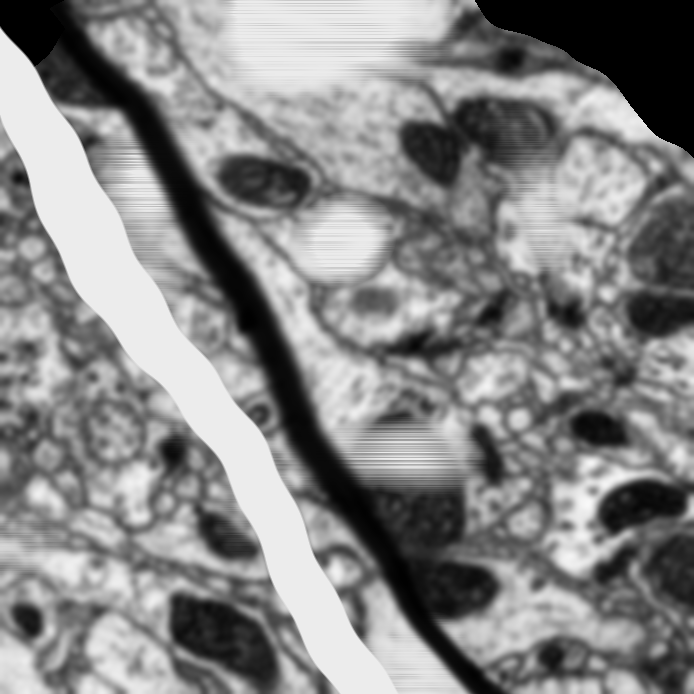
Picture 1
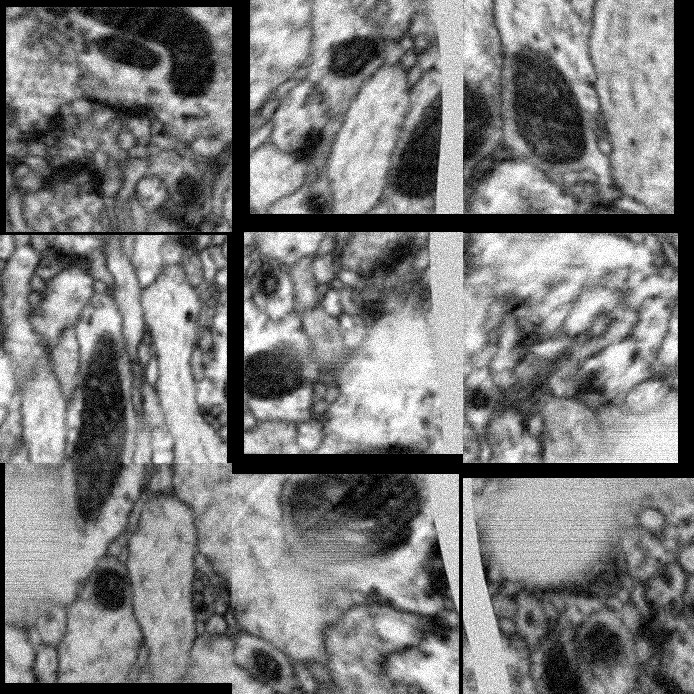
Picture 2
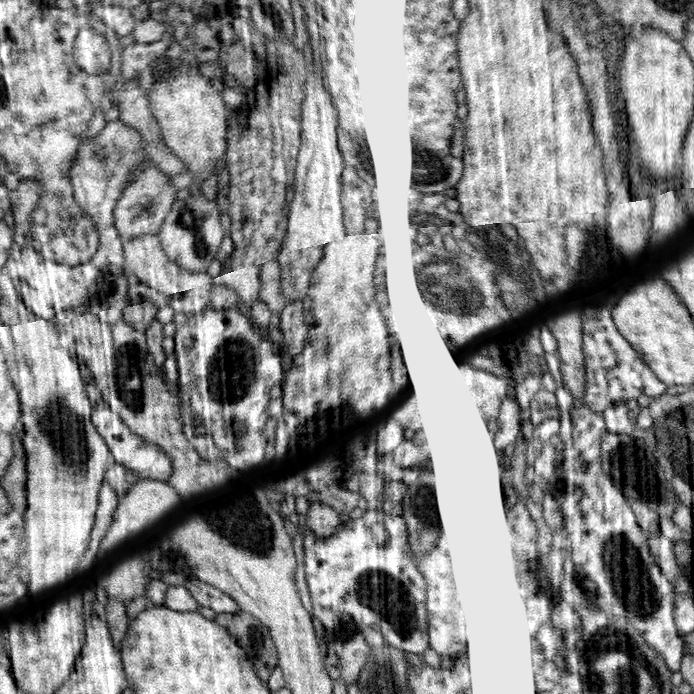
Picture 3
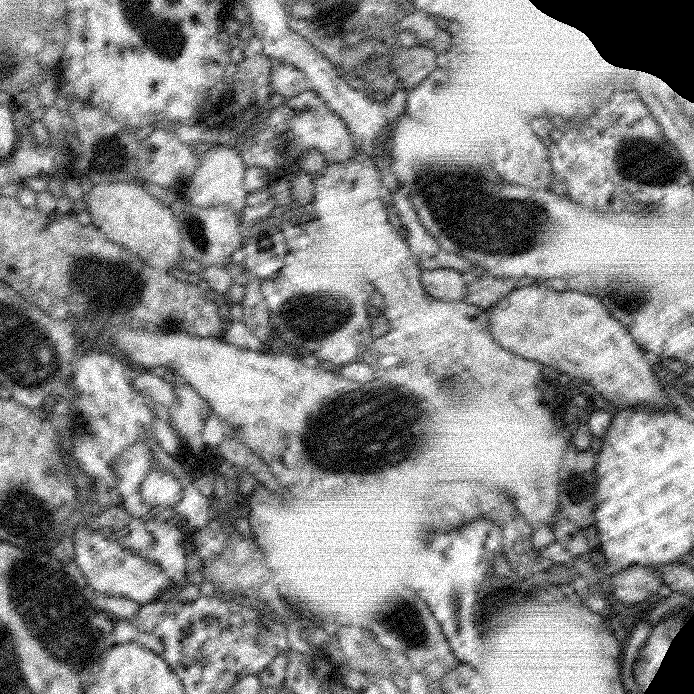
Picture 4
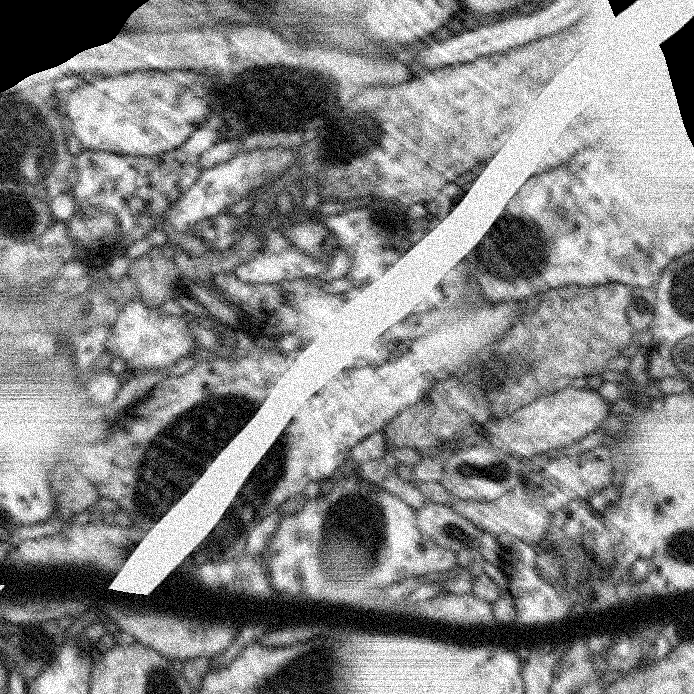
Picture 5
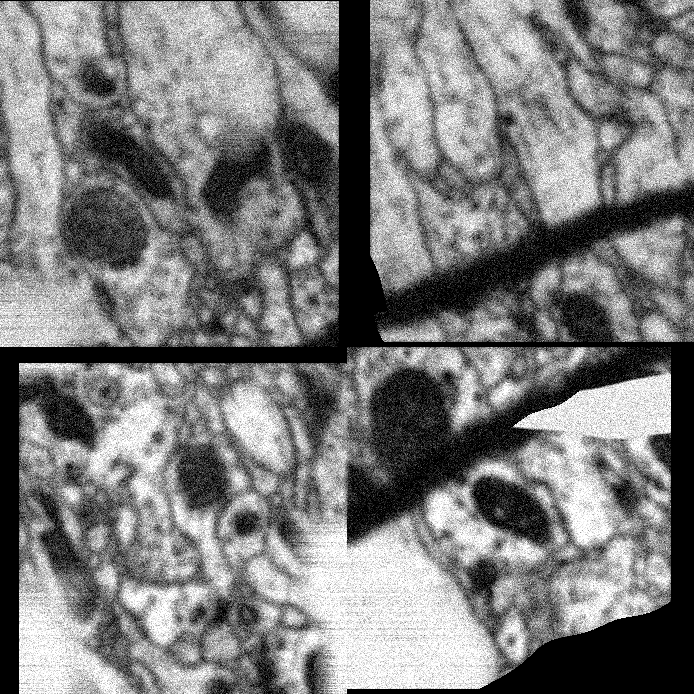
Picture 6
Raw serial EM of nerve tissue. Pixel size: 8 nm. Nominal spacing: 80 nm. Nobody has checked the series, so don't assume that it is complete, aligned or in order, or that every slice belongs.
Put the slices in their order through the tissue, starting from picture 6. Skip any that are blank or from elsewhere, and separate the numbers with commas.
6, 3, 1, 5, 4, 2

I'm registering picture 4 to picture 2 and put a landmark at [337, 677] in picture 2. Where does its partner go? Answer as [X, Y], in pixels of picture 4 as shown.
[533, 527]

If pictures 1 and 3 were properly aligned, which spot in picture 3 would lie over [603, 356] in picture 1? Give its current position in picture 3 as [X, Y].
[563, 460]

